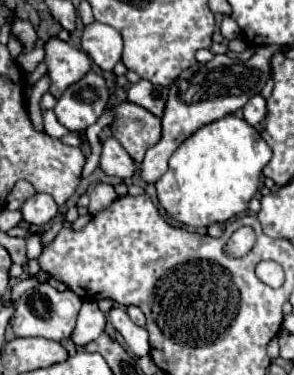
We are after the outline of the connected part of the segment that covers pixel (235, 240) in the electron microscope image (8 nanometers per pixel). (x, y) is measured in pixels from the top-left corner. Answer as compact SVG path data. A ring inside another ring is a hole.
M239 228L233 236L231 236L231 240L229 240L229 244L227 244L227 252L231 254L231 256L243 256L243 254L247 254L249 250L251 250L251 246L255 244L255 234L253 234L253 230L251 228Z

